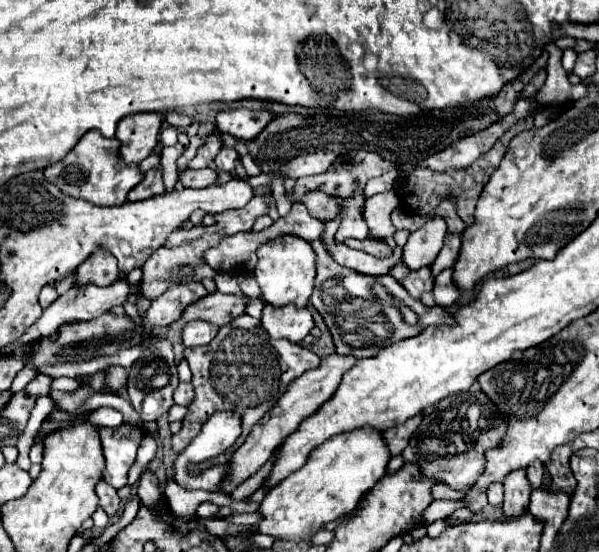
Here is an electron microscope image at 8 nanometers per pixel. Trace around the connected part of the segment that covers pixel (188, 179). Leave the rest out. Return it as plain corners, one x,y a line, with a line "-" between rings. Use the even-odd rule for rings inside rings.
199,168
199,170
183,170
179,172
179,180
183,182
185,188
207,188
211,184
215,184
217,180
217,172
211,168

